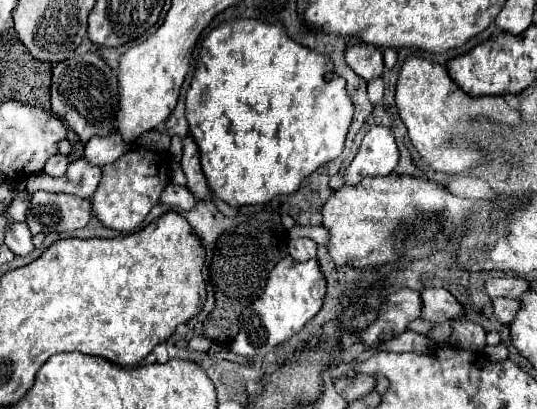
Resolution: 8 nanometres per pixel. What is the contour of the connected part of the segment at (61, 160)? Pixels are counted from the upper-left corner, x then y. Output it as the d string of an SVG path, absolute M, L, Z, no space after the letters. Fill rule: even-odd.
M57 153L57 155L53 155L47 163L45 163L45 173L47 175L53 175L53 177L61 177L61 175L65 175L65 171L67 171L67 165L69 165L69 157L67 155L61 155L61 153Z

